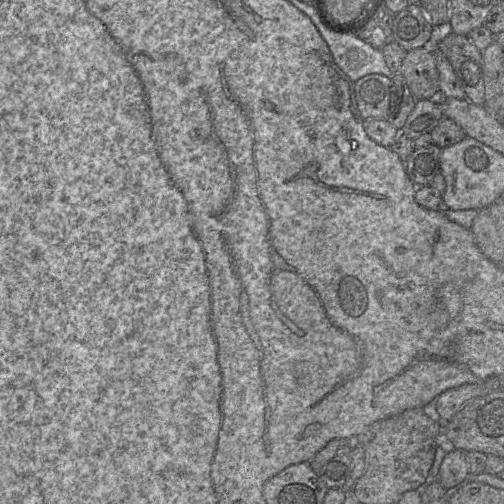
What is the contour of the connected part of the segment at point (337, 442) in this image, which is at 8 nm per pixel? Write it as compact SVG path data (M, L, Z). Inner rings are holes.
M333 439L309 461L328 489L343 488L346 483L351 471L351 450L346 439Z

